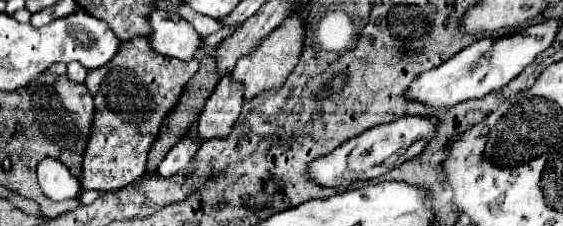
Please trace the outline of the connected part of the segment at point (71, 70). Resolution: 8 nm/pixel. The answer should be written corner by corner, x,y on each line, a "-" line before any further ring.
70,63
68,65
68,79
72,79
72,81
78,81
78,83
82,83
84,79
86,79
86,69
80,65
80,63

